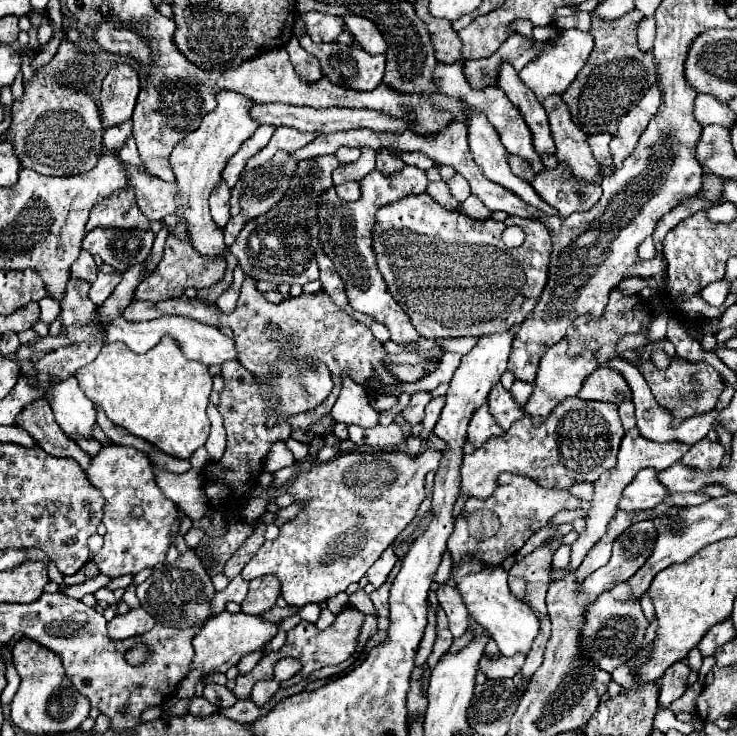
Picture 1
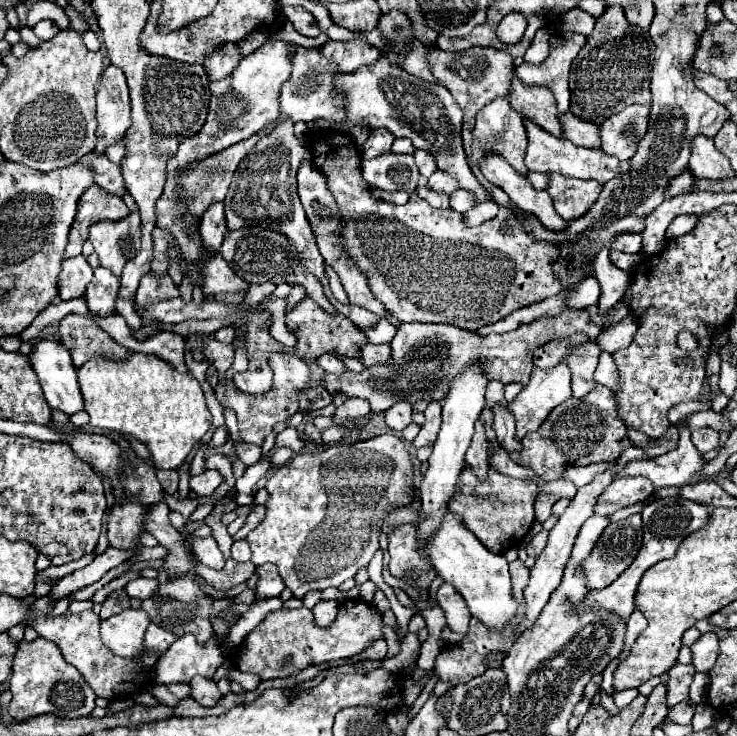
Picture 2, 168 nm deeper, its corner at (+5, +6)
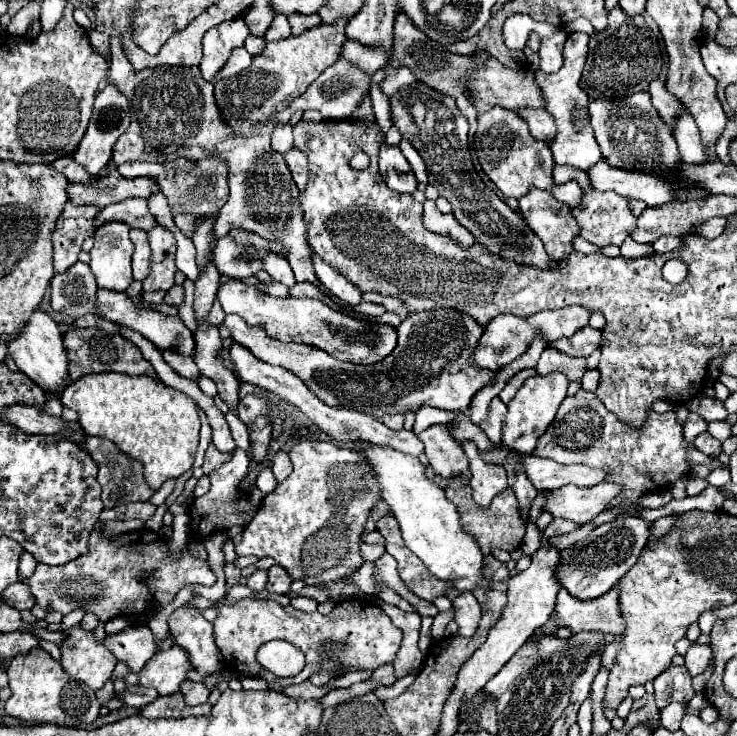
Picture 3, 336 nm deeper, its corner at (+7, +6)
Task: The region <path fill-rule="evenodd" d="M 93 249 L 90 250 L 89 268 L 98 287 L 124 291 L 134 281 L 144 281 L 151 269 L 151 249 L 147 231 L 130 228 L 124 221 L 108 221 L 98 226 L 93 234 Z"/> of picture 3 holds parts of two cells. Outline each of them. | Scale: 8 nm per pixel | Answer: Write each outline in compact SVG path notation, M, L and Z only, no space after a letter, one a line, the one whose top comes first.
M108 221L93 234L89 268L98 287L124 291L134 281L132 274L133 242L130 227L124 221Z
M130 228L130 239L133 242L132 274L136 281L144 281L151 269L151 249L147 231Z

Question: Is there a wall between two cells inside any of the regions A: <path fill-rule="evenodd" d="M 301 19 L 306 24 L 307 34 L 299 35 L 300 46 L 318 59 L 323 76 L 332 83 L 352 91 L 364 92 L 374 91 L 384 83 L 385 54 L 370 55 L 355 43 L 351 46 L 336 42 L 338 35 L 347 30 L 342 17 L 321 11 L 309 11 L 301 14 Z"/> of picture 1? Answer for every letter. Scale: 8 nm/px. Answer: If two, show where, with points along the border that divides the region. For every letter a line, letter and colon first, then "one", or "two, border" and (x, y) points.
A: two, border (307, 33), (316, 42), (335, 42)

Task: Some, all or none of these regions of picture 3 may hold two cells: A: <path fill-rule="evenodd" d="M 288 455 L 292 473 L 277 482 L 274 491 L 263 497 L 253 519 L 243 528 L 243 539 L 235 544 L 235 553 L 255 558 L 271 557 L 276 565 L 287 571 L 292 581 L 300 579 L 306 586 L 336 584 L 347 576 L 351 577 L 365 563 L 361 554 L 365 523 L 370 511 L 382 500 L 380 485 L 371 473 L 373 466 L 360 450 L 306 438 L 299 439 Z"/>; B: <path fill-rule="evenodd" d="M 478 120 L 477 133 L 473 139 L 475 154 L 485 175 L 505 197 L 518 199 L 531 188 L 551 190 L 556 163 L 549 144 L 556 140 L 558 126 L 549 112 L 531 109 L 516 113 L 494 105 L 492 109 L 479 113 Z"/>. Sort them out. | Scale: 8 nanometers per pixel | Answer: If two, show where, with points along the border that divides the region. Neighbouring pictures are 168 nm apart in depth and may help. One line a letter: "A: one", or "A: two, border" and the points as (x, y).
A: one
B: two, border (516, 113), (524, 120), (530, 134), (535, 139), (541, 140), (548, 145)

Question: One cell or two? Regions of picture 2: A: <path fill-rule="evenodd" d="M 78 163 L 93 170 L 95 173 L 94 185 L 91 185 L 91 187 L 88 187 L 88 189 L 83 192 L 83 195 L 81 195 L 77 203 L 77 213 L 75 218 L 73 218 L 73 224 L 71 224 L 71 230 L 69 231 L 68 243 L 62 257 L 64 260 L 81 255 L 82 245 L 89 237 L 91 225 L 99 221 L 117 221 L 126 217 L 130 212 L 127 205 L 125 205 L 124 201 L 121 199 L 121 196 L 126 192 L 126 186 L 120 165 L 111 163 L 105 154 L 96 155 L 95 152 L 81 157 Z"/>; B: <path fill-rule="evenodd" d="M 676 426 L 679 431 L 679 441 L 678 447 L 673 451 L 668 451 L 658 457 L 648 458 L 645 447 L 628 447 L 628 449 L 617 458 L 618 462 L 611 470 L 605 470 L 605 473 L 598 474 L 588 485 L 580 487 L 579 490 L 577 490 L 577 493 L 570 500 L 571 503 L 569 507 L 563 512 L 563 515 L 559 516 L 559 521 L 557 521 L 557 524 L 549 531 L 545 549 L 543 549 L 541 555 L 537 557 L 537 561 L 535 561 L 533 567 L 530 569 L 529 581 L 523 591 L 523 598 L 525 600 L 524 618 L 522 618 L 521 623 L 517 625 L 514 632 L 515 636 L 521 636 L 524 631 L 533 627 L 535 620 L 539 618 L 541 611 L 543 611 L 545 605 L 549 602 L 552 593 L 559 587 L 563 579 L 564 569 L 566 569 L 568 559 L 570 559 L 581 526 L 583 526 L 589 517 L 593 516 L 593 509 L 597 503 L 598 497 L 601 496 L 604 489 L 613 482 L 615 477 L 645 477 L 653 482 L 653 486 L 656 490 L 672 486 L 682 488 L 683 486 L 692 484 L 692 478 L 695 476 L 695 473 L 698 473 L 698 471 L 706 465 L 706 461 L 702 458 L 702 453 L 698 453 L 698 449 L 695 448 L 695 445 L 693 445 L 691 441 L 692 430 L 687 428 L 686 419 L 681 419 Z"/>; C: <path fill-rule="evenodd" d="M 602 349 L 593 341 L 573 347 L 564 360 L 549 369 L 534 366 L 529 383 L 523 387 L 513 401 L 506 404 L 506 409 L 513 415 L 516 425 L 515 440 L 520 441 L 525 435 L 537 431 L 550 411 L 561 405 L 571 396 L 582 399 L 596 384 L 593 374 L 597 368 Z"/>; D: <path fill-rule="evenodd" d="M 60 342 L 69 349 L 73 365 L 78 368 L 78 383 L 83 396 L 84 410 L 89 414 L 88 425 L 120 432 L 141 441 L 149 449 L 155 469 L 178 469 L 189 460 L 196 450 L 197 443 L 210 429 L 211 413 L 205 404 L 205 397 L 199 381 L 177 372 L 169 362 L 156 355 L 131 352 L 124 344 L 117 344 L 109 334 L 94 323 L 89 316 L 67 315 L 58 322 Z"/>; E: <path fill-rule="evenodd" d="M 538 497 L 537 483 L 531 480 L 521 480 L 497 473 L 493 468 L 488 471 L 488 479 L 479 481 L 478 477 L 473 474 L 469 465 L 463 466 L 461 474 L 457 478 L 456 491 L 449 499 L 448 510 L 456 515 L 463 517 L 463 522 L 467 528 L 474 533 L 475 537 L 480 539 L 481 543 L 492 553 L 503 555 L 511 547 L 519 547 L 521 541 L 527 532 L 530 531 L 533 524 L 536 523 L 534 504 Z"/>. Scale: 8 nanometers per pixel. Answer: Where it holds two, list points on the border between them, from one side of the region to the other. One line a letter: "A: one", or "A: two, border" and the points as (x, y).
A: two, border (94, 185), (96, 184), (120, 196)
B: two, border (647, 458), (631, 460), (615, 476)
C: two, border (561, 363), (570, 371), (572, 395)
D: two, border (132, 353), (124, 360), (96, 355), (86, 360), (78, 368)
E: one

